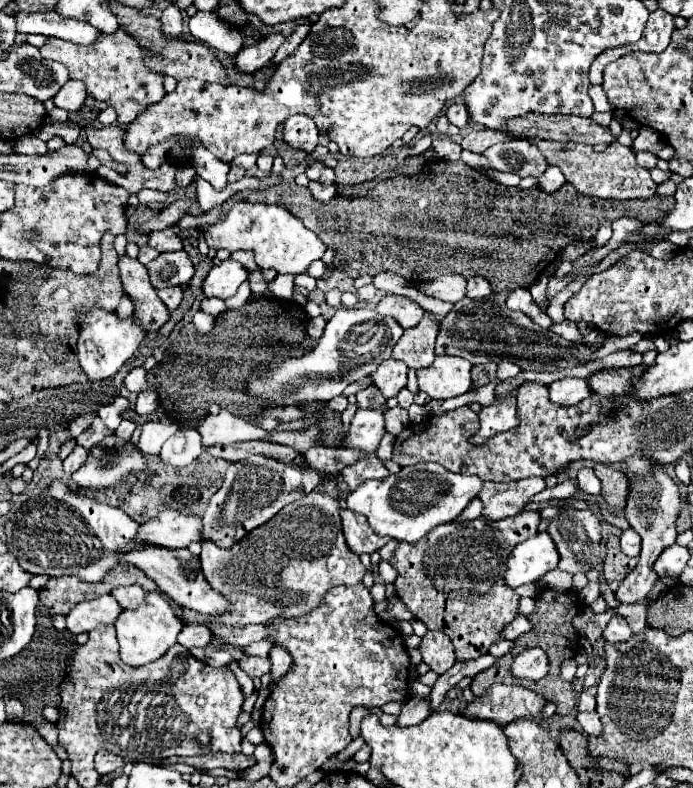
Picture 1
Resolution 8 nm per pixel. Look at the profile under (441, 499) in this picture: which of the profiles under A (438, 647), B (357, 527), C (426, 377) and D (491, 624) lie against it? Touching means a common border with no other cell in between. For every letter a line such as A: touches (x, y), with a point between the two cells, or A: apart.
A: apart
B: touches (368, 523)
C: apart
D: touches (427, 534)

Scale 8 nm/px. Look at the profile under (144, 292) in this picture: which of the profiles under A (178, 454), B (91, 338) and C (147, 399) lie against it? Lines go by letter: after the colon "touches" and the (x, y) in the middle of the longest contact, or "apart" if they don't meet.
A: apart
B: touches (141, 327)
C: apart

